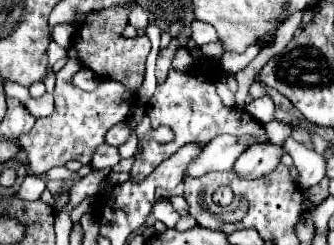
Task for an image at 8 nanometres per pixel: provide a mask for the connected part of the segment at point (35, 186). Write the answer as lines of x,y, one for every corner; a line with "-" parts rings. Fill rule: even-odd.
27,175
24,182
22,182
22,186
20,186
18,198
22,198
22,200
38,200
40,194
44,192
44,188
46,188
46,184
44,184
41,177

